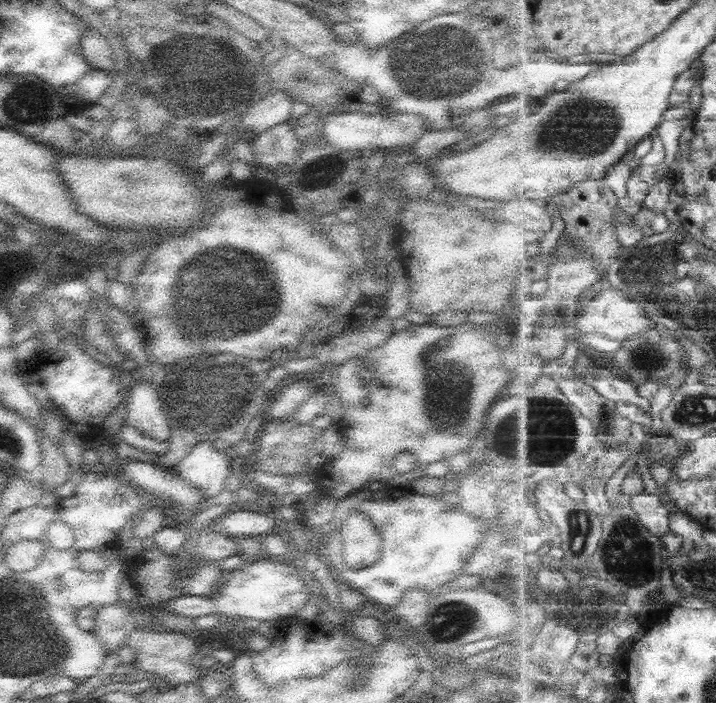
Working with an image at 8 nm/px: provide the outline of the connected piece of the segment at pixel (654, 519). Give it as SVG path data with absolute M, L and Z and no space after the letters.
M642 492L632 496L630 505L651 534L662 537L670 531L670 512L659 496Z

